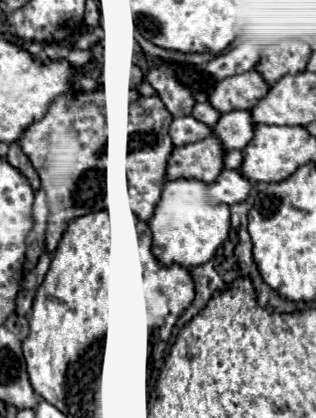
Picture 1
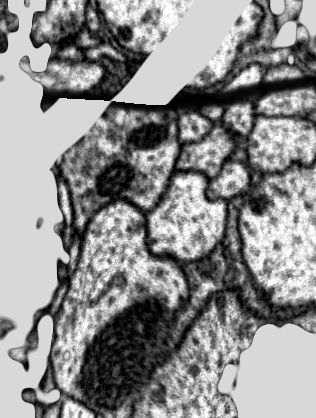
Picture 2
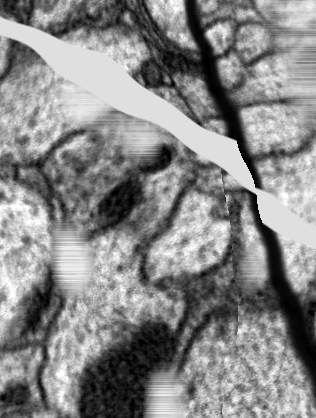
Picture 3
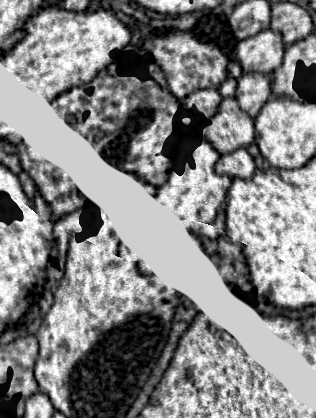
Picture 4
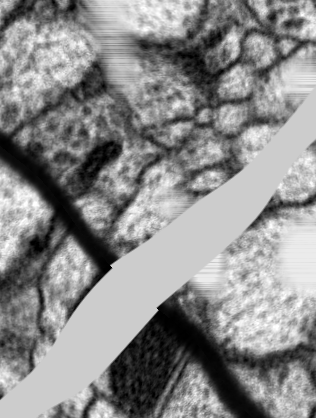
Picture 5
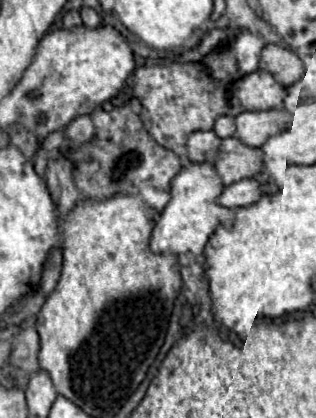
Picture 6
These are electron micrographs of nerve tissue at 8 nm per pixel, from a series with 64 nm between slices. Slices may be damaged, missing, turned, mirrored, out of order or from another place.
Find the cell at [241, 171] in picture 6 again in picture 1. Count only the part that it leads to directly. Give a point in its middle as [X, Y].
[201, 161]

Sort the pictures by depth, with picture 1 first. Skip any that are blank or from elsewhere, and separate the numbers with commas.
1, 2, 3, 4, 5, 6

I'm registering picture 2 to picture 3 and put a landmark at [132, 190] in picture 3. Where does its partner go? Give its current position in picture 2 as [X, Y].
[128, 166]

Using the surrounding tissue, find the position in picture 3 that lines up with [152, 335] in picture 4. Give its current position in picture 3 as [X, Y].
[163, 341]

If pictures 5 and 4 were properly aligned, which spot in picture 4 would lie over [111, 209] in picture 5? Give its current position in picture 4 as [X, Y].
[153, 183]

